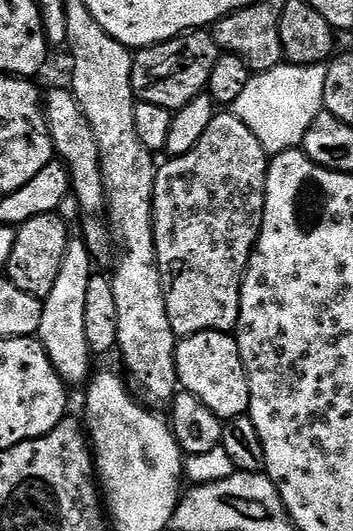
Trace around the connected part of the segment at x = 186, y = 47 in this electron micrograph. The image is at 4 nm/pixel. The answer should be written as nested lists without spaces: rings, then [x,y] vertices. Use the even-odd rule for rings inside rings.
[[[189,31],[139,50],[132,59],[132,93],[137,101],[178,110],[207,90],[210,71],[214,71],[221,52],[208,31]]]

